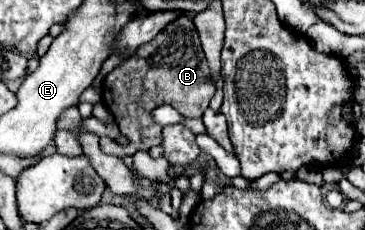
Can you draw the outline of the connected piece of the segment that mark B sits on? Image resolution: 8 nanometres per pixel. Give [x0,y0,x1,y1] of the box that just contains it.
[100,16,215,158]

